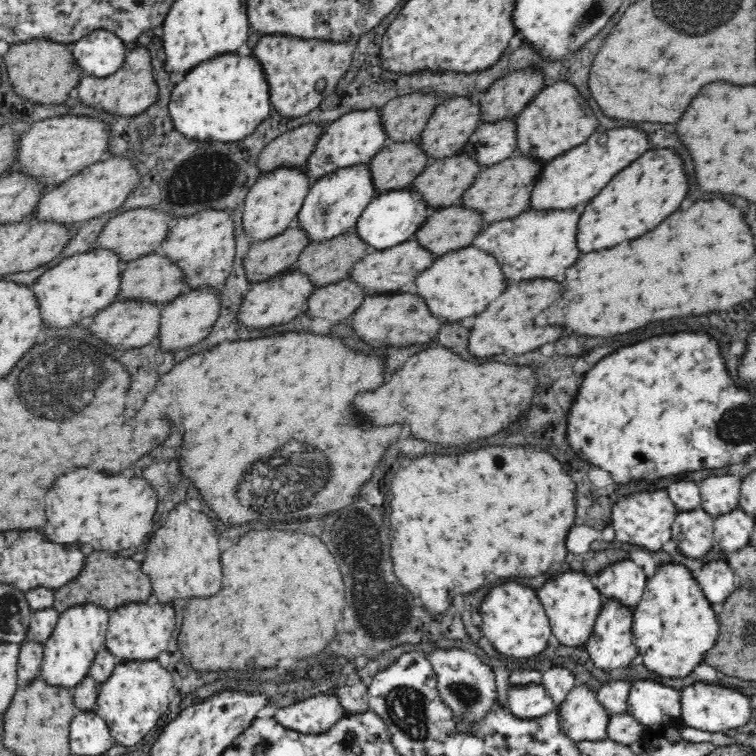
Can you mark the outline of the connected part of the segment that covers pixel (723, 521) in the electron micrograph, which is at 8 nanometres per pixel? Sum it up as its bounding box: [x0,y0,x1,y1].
[714,508,755,552]

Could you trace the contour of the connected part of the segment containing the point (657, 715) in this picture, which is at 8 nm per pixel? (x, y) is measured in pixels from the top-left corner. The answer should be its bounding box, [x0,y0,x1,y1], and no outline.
[627,679,681,728]

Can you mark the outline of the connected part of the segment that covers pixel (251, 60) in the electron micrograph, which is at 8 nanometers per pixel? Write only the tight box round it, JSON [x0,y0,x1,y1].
[169,52,272,142]

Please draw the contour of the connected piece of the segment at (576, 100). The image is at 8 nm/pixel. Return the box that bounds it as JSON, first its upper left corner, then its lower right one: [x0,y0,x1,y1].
[517,81,598,160]

